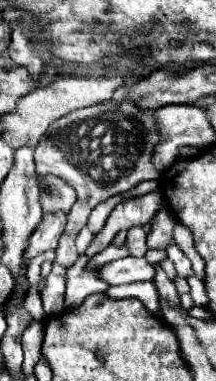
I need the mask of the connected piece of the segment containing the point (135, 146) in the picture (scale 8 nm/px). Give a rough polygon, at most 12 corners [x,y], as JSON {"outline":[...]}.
{"outline":[[130,100],[74,110],[36,146],[78,194],[56,260],[94,202],[158,180],[158,122]]}

